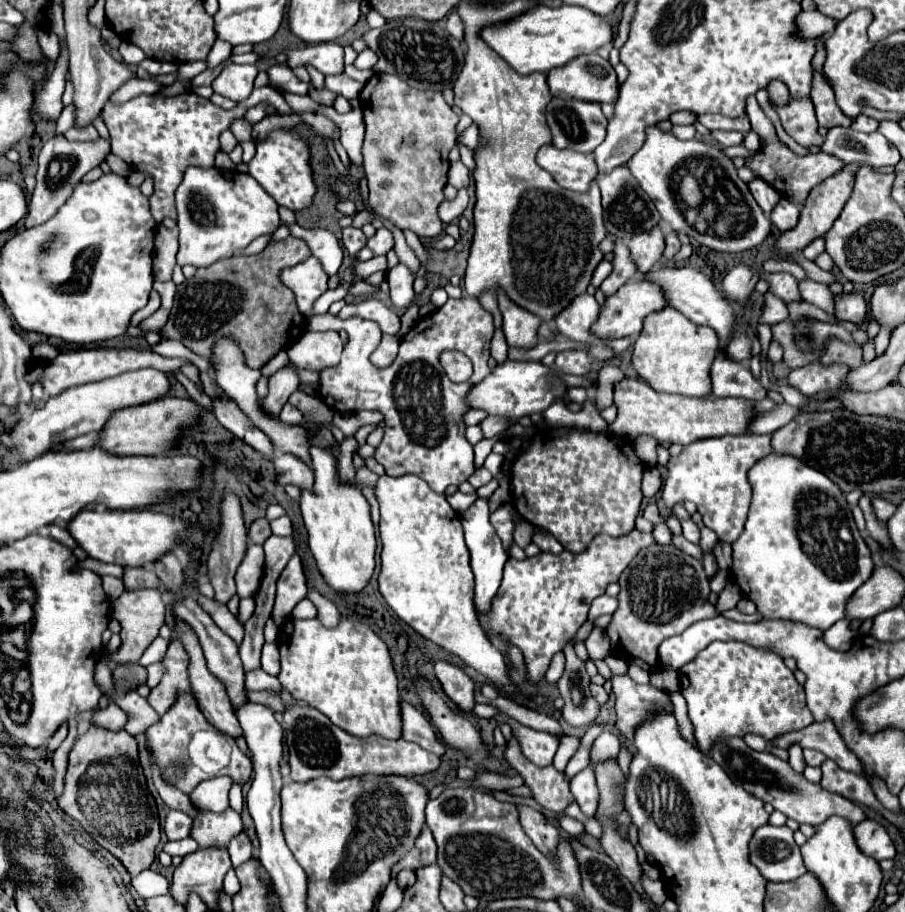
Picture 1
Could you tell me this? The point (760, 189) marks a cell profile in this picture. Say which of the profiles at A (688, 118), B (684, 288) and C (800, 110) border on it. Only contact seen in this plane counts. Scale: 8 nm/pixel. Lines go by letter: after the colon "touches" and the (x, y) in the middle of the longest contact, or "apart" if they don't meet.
A: apart
B: apart
C: apart

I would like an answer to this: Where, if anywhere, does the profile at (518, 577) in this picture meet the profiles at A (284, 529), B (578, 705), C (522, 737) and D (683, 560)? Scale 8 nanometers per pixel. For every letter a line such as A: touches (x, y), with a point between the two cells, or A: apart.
A: apart
B: touches (565, 643)
C: apart
D: touches (633, 559)

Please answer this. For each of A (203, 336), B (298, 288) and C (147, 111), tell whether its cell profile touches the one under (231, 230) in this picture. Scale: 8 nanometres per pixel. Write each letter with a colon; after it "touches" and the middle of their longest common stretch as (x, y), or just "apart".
A: touches (218, 260)
B: apart
C: touches (181, 181)

